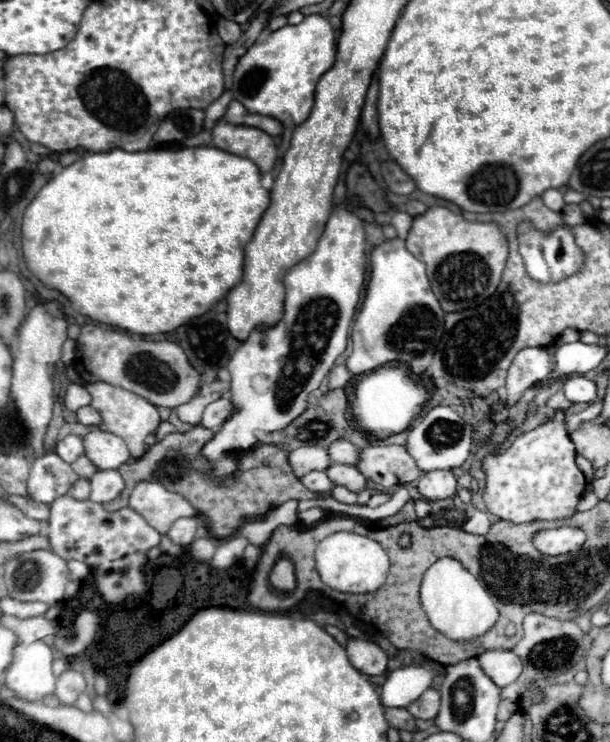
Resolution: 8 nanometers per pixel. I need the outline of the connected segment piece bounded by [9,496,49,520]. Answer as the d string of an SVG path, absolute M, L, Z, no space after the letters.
M9 496L9 500L13 500L13 504L17 504L17 508L21 508L21 512L25 512L25 516L29 516L33 520L49 520L47 504L33 502L27 496Z

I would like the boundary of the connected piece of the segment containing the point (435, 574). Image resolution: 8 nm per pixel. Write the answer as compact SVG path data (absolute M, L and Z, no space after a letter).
M453 558L437 560L423 574L421 604L429 616L431 626L453 640L469 640L481 636L497 622L497 598L487 586L483 588L479 580L461 566L461 562Z

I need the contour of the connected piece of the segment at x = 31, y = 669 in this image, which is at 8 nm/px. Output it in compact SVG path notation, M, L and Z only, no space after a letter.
M17 642L13 650L13 660L5 670L5 688L13 690L19 698L39 702L53 694L55 674L53 674L53 648L45 642Z

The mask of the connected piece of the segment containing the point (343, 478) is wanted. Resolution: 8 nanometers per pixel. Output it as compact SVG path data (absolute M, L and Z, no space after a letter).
M331 464L325 474L329 476L329 480L337 486L345 486L353 492L361 492L367 488L367 480L365 476L361 476L361 472L355 466L345 466L345 464Z

